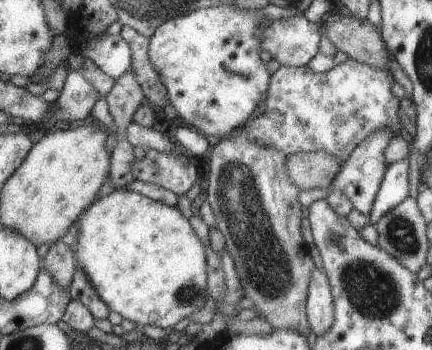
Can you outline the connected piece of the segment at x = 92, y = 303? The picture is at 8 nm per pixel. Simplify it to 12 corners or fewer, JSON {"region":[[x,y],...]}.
{"region":[[75,266],[68,289],[94,319],[107,317],[88,276]]}

